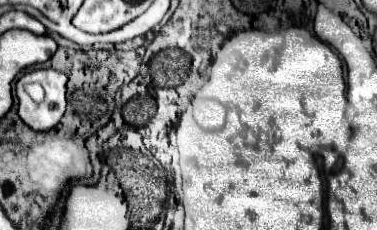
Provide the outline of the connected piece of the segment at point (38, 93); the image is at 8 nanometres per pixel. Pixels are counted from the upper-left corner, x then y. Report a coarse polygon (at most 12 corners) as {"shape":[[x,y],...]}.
{"shape":[[42,68],[16,82],[18,114],[46,132],[66,110],[66,74]]}

